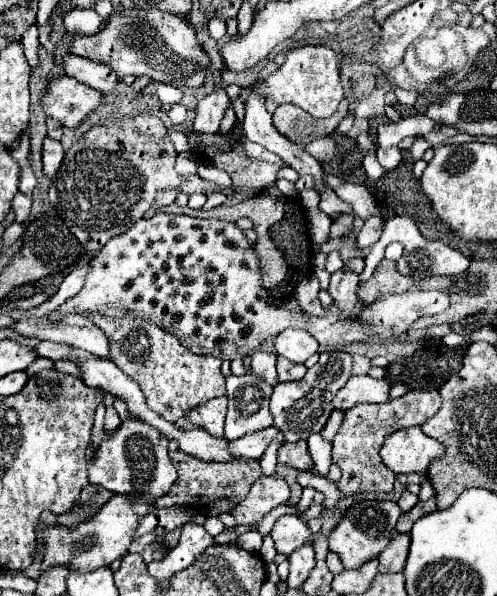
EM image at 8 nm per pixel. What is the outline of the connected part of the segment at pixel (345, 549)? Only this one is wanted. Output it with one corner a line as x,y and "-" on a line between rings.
373,500
373,502
355,504
353,508
349,508
349,512
341,520
341,524
331,532
329,548
331,548
331,552
335,552
341,558
341,564
345,570
355,570
355,568
363,566
367,560
377,558
387,548
387,544
393,538
395,522
399,516
401,516
401,508
395,502

